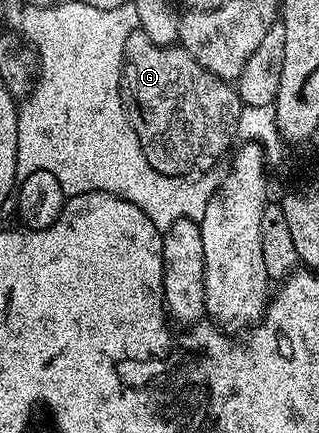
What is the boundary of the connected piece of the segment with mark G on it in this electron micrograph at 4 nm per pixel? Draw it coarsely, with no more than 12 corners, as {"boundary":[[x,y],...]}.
{"boundary":[[127,39],[121,91],[147,163],[210,172],[241,96],[179,44]]}

